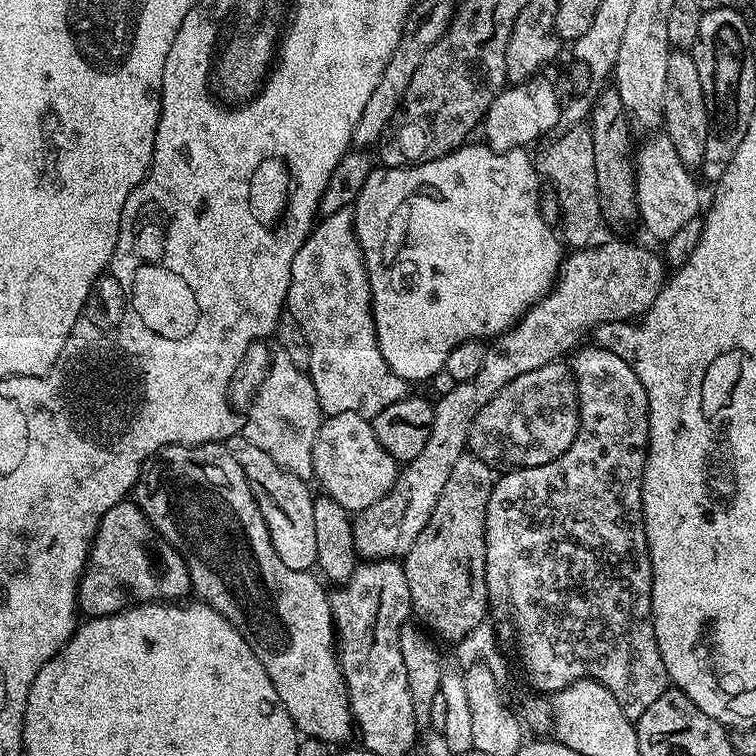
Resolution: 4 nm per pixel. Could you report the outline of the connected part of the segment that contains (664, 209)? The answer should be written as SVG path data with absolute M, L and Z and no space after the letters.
M666 134L659 135L650 137L641 148L639 145L634 156L634 163L636 165L636 201L640 211L639 223L644 224L645 230L657 242L663 242L670 239L685 222L697 219L699 212L696 211L700 208L700 192L696 189L695 182L692 181L693 173L674 151L674 142L670 142L670 138Z

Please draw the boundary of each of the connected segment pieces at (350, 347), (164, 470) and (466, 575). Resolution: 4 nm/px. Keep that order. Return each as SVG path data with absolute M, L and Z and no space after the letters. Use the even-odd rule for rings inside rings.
M343 208L338 210L338 214L323 217L313 227L306 242L302 242L298 254L294 254L294 262L290 266L286 312L299 322L306 334L306 342L310 342L310 366L306 371L314 382L314 390L318 390L320 411L325 417L353 412L371 418L386 410L386 406L409 395L409 381L398 378L398 374L394 374L394 370L386 366L386 358L382 358L382 350L376 341L376 323L372 317L372 287L356 237L352 208Z
M227 443L169 444L168 447L160 449L155 457L149 460L143 470L140 471L140 476L136 480L134 489L134 503L140 509L140 513L152 523L157 534L164 537L167 544L173 544L180 551L180 556L188 567L188 573L192 582L192 592L195 595L200 595L197 597L203 603L209 604L214 610L218 610L218 614L222 614L222 618L229 620L242 634L242 638L246 638L250 650L254 650L258 662L262 662L266 674L270 674L270 682L274 682L274 690L278 690L278 698L282 698L282 706L286 706L290 718L295 722L297 733L314 740L323 740L329 746L340 746L345 742L351 741L348 739L351 736L353 739L354 725L350 702L348 701L348 683L345 682L344 675L340 669L338 648L334 643L332 601L329 593L327 591L324 593L323 586L325 587L325 585L311 571L299 572L298 570L290 570L290 566L286 566L286 562L282 562L282 558L278 558L278 554L272 545L270 530L266 526L266 522L258 510L258 502L250 490L250 482L246 482L246 474L242 474L242 466L238 466L238 462L234 462L234 454L230 454Z
M465 450L454 462L454 470L450 470L450 478L446 478L446 486L442 486L442 494L430 514L430 522L418 534L414 546L402 557L406 586L410 586L410 602L415 619L421 625L433 628L440 636L452 642L466 639L475 627L485 623L484 616L490 612L488 583L486 582L486 506L490 502L490 494L494 483L494 469L491 464L482 462L482 458Z

